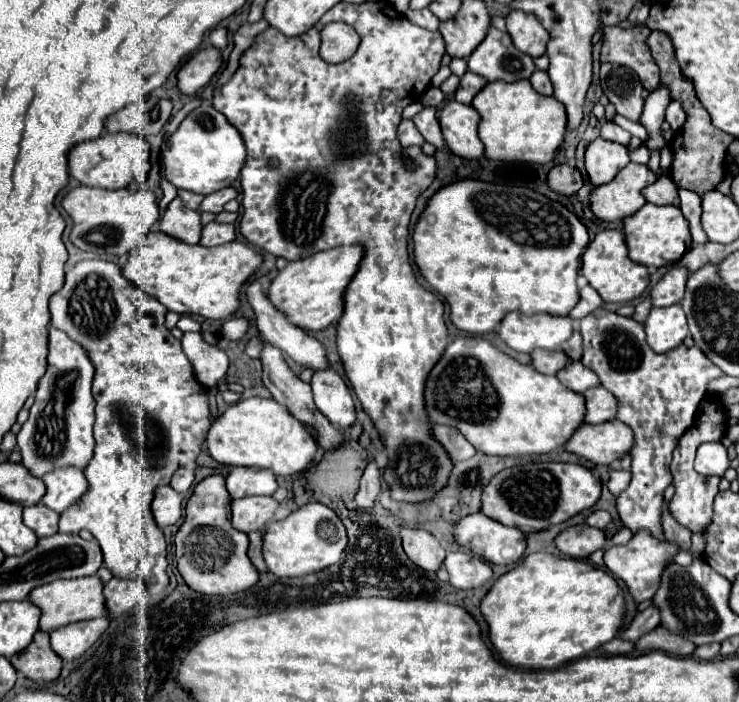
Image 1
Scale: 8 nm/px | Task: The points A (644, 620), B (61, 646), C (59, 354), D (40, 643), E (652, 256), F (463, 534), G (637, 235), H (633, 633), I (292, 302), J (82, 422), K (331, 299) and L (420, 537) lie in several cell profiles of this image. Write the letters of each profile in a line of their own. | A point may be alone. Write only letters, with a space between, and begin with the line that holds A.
A H
B
C J
D
E G
F
I K
L

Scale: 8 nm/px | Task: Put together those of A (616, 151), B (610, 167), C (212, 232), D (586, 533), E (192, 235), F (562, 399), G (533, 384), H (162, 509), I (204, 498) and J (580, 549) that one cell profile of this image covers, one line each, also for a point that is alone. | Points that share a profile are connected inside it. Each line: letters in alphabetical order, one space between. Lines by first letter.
A B
C
D J
E
F G
H
I

